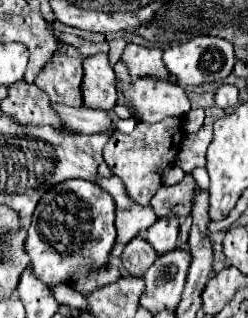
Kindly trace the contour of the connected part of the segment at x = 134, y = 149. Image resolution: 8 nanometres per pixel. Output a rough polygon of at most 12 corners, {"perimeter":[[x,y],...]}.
{"perimeter":[[181,120],[115,132],[103,158],[147,206],[177,160]]}

